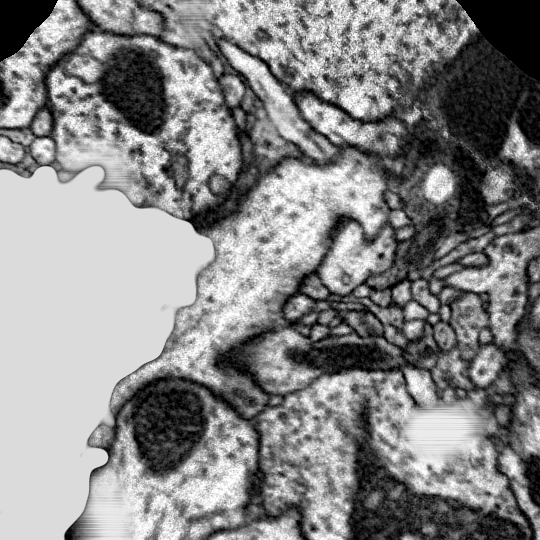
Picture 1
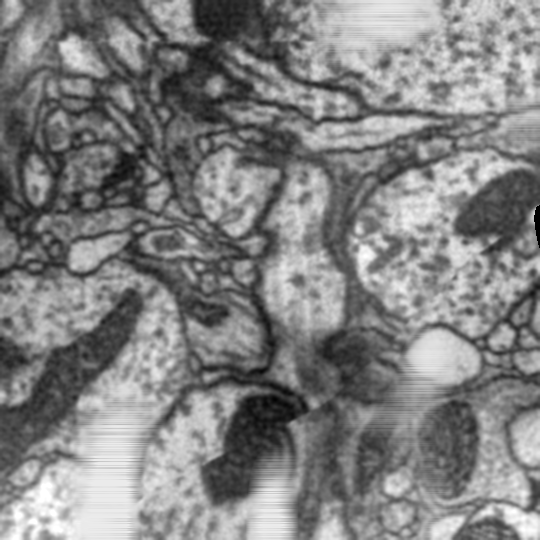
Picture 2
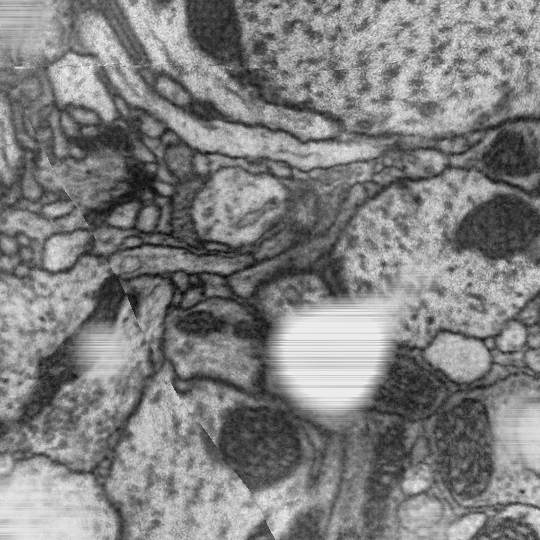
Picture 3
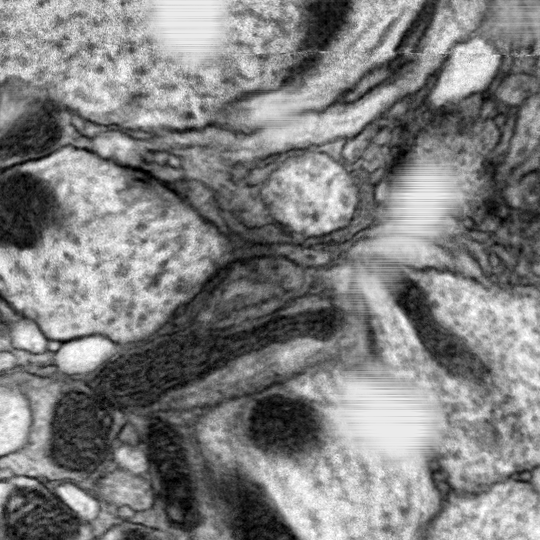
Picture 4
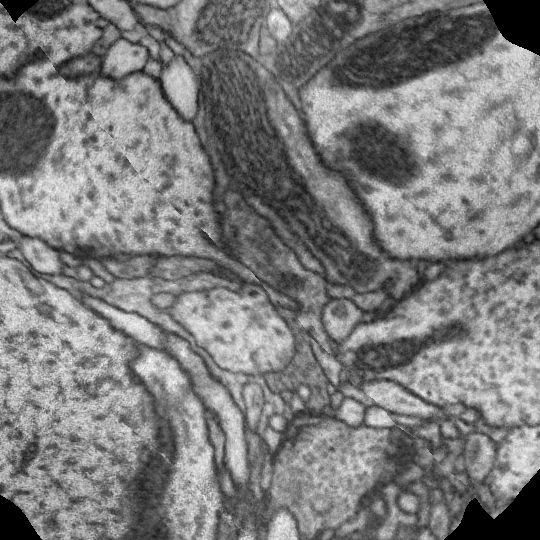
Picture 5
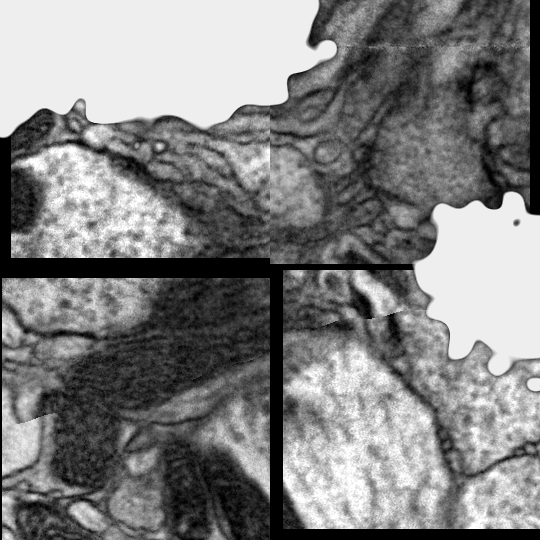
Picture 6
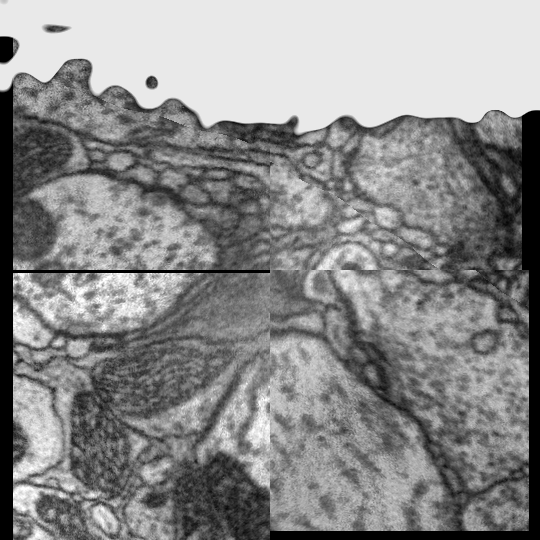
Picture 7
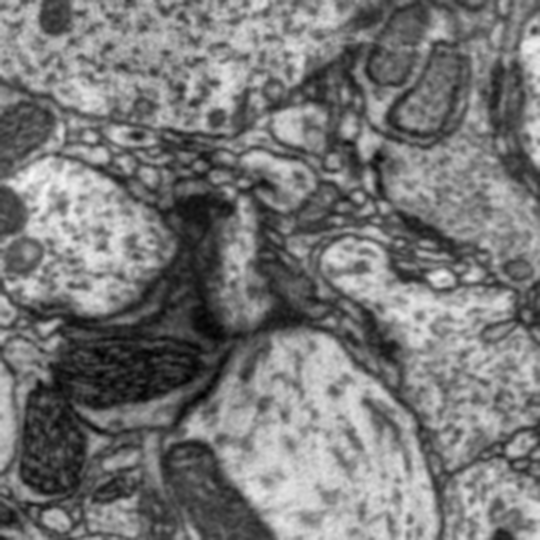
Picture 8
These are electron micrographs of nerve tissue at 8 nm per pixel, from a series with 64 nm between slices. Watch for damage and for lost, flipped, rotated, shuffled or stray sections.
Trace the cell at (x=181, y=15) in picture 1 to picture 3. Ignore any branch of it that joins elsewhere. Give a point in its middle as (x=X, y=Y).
(x=526, y=153)

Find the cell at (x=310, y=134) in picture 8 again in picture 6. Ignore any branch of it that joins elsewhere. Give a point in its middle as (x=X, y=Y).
(x=312, y=108)

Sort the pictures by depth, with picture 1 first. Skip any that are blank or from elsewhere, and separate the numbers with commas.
1, 2, 3, 4, 5, 6, 7, 8

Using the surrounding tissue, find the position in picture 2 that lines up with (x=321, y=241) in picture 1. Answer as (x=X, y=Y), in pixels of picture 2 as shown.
(x=263, y=205)

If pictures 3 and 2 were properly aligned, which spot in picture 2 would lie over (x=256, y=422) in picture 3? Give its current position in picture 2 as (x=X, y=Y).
(x=268, y=407)

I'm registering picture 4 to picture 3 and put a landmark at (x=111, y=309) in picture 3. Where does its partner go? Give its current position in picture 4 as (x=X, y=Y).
(x=418, y=318)

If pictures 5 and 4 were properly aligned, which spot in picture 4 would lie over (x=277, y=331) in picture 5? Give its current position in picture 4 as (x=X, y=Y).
(x=329, y=218)

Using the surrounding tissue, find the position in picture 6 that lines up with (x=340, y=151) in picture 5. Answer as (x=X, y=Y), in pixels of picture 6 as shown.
(x=258, y=412)

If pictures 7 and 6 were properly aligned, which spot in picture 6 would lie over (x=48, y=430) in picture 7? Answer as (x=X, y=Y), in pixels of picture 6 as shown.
(x=27, y=428)

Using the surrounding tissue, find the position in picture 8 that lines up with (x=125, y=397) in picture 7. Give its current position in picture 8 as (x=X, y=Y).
(x=95, y=388)

